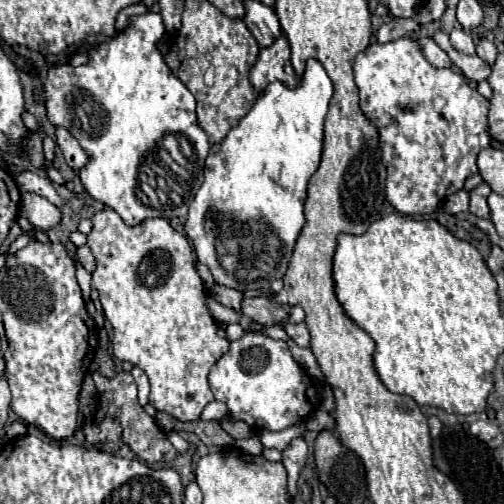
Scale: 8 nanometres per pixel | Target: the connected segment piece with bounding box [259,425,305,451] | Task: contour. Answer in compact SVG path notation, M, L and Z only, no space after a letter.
M293 425L293 427L285 429L285 431L277 431L277 433L273 433L273 431L261 431L259 437L261 437L261 443L267 449L279 449L279 451L283 451L289 445L291 439L301 437L303 433L305 433L303 425Z

